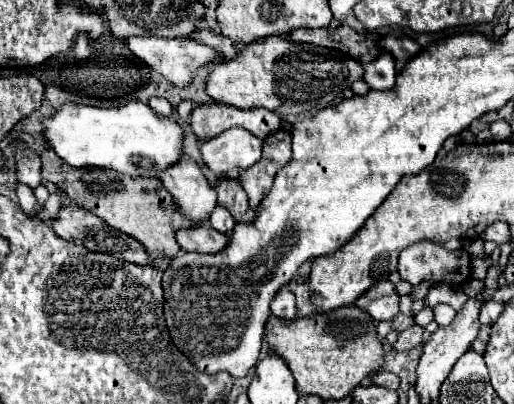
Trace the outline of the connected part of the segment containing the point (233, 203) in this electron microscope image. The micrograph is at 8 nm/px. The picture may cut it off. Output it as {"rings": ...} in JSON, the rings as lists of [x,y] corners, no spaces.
{"rings":[[[218,180],[216,192],[218,192],[218,204],[228,208],[236,222],[242,224],[254,222],[256,212],[250,210],[246,192],[242,190],[242,186],[238,186],[238,180]]]}

